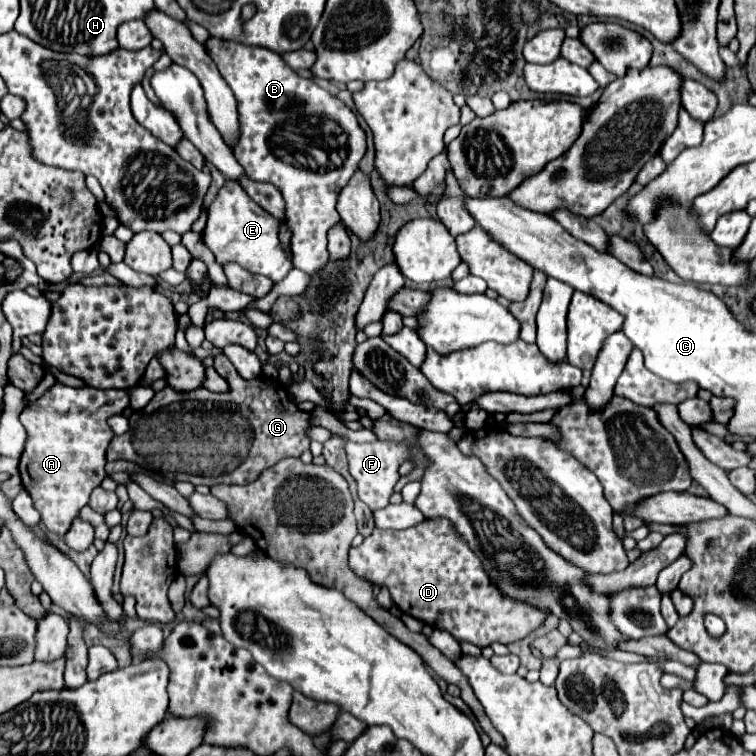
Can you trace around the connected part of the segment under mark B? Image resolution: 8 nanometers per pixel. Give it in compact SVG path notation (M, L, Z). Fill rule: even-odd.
M210 37L204 45L238 101L240 135L232 153L248 177L280 189L286 201L286 225L292 231L292 263L316 275L328 263L326 233L340 223L336 199L366 153L366 135L338 97L300 77L282 55L218 37ZM320 151L326 153L324 167L312 157Z

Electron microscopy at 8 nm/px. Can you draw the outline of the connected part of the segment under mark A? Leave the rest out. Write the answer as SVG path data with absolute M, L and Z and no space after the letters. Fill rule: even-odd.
M56 383L20 413L20 423L28 431L20 475L48 531L66 535L72 519L106 477L106 447L114 437L106 419L122 413L128 405L130 395L126 389L68 387Z

